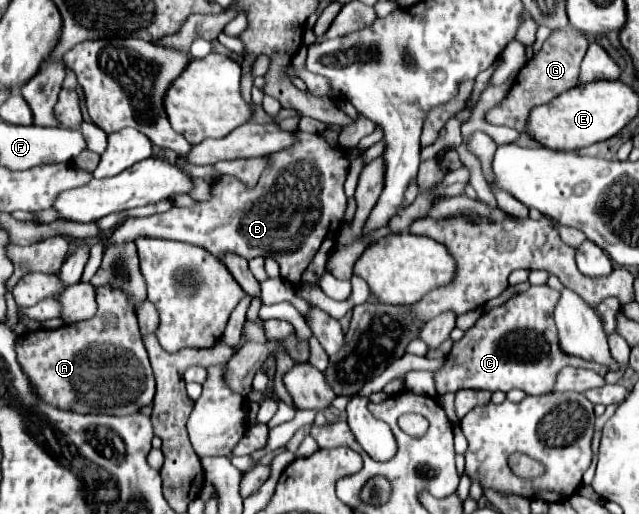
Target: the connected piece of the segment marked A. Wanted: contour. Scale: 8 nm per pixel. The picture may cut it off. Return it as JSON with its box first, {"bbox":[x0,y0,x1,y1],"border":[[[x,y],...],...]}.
{"bbox":[16,286,154,416],"border":[[[112,286],[96,288],[96,304],[98,310],[90,320],[64,324],[56,330],[38,328],[18,336],[16,342],[18,364],[22,366],[22,372],[50,396],[46,398],[50,406],[58,406],[62,410],[74,410],[78,414],[112,414],[112,416],[134,414],[140,408],[148,406],[154,398],[154,376],[148,352],[138,332],[134,304],[124,290],[114,290]]]}

